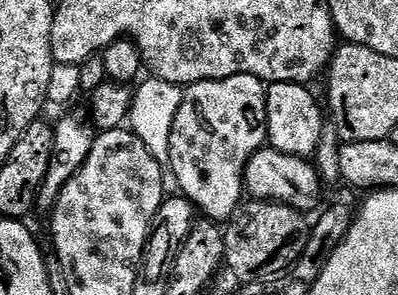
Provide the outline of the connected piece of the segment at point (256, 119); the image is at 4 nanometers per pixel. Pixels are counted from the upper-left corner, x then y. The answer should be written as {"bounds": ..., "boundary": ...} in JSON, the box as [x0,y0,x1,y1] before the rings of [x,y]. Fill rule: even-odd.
{"bounds":[169,75,267,221],"boundary":[[[233,75],[227,79],[209,79],[208,81],[200,81],[199,83],[189,84],[185,88],[182,96],[182,104],[176,113],[176,121],[172,121],[172,137],[170,138],[170,166],[169,171],[176,173],[176,181],[178,182],[178,191],[185,198],[189,199],[194,204],[195,208],[205,218],[215,221],[229,220],[230,216],[238,210],[244,199],[244,188],[242,185],[242,174],[246,171],[246,165],[250,158],[267,146],[266,138],[266,88],[267,84],[261,79],[252,77],[251,75]]]}

